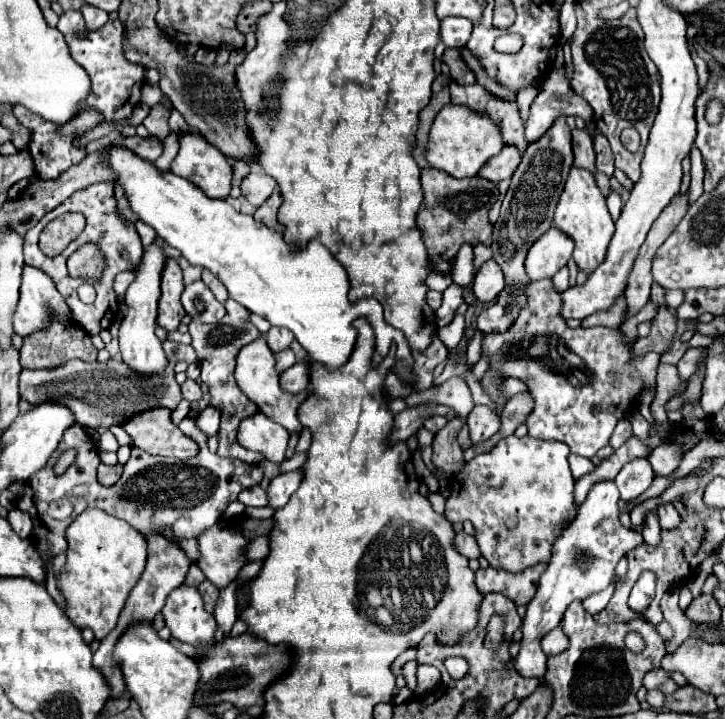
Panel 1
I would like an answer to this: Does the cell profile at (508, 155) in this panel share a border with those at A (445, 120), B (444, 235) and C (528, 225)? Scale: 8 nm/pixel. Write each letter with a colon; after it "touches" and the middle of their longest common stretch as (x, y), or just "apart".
A: touches (490, 158)
B: touches (486, 178)
C: touches (517, 166)

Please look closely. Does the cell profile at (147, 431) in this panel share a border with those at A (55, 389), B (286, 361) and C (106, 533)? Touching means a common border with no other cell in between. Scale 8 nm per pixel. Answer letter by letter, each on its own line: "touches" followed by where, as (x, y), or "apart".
A: touches (145, 410)
B: apart
C: apart

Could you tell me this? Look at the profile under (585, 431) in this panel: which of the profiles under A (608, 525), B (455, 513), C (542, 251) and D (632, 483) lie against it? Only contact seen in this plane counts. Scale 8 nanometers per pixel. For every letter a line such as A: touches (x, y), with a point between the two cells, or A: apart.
A: apart
B: touches (551, 439)
C: touches (541, 279)
D: apart

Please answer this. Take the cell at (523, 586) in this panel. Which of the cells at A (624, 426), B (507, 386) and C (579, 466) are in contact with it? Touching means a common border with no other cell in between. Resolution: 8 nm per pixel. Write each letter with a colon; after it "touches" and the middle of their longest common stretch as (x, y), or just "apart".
A: apart
B: apart
C: apart

